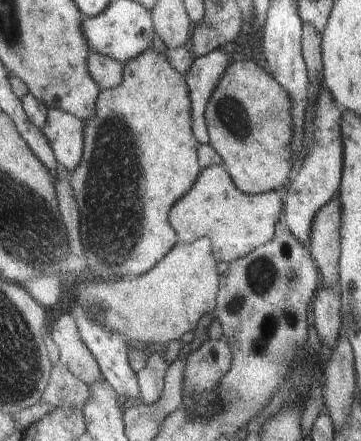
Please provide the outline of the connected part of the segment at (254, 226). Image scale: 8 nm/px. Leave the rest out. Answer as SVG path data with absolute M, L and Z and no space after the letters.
M214 165L203 168L194 187L172 208L169 220L180 243L194 243L208 237L216 261L229 263L274 239L276 221L283 217L284 205L275 191L263 194L240 191L225 166Z

